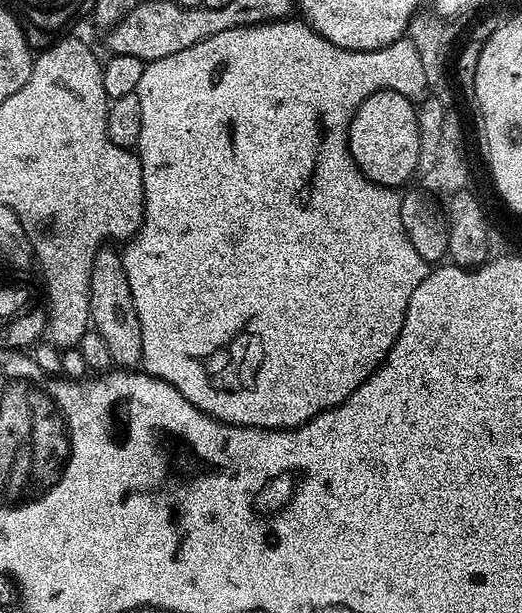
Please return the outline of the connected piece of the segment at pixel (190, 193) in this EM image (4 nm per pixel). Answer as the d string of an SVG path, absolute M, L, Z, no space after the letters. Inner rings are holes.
M299 19L266 21L263 25L246 25L229 31L221 31L221 35L201 39L201 43L193 43L193 47L185 47L185 51L177 51L177 55L165 55L165 59L157 59L144 64L141 83L134 91L141 99L141 139L137 146L137 156L143 168L143 225L135 232L134 237L126 242L122 250L123 266L125 275L129 275L129 291L133 291L133 304L137 307L137 319L141 319L142 364L146 372L152 377L177 387L177 391L181 391L181 395L185 395L185 399L189 399L189 403L193 403L193 407L197 407L205 415L223 421L226 425L257 427L258 429L298 429L306 421L311 421L317 415L321 415L326 409L337 407L342 401L349 399L349 395L353 395L353 391L357 391L357 387L365 383L368 375L383 363L388 351L393 347L401 331L401 323L405 323L405 311L409 307L409 299L413 291L417 291L421 279L427 277L429 264L417 255L416 248L405 233L404 224L401 223L400 194L392 186L378 185L367 178L357 167L347 146L349 127L357 107L361 107L361 103L369 99L369 95L386 89L397 91L412 99L422 98L428 92L424 66L411 40L394 41L389 43L389 47L381 47L373 51L349 51L345 47L337 47L329 43L329 39L325 39L320 33L313 31L310 25Z

